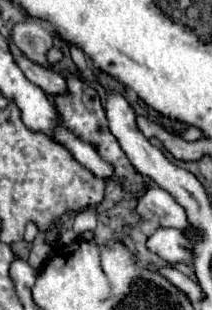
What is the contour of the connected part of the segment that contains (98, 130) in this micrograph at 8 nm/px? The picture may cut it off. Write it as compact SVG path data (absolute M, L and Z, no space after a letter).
M71 77L67 79L67 87L69 87L69 95L67 97L55 97L55 107L57 107L57 113L59 113L59 121L61 125L65 125L67 129L71 129L73 133L77 133L83 141L87 143L97 143L97 151L99 155L113 163L115 165L115 179L121 179L123 185L129 189L129 191L141 191L143 189L143 181L141 181L141 175L133 169L133 165L129 163L127 155L121 151L117 139L109 133L109 127L107 127L107 117L105 117L105 111L101 107L101 101L99 101L99 95L93 87L89 87L83 79L77 79L77 77Z

